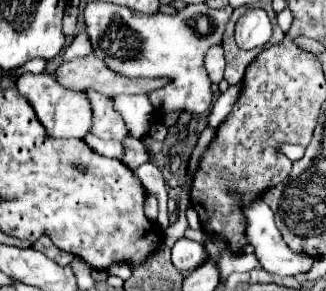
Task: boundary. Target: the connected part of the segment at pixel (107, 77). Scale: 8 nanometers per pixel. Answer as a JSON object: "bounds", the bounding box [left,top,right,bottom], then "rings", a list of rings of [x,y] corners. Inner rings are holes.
{"bounds":[56,54,170,96],"rings":[[[94,54],[84,56],[84,58],[76,58],[72,62],[64,62],[56,70],[56,76],[58,76],[60,84],[64,84],[68,88],[86,90],[88,86],[92,86],[108,96],[148,94],[148,92],[154,92],[170,82],[168,78],[152,80],[152,78],[120,76],[114,70],[108,70],[108,66],[100,58],[96,58]]]}

